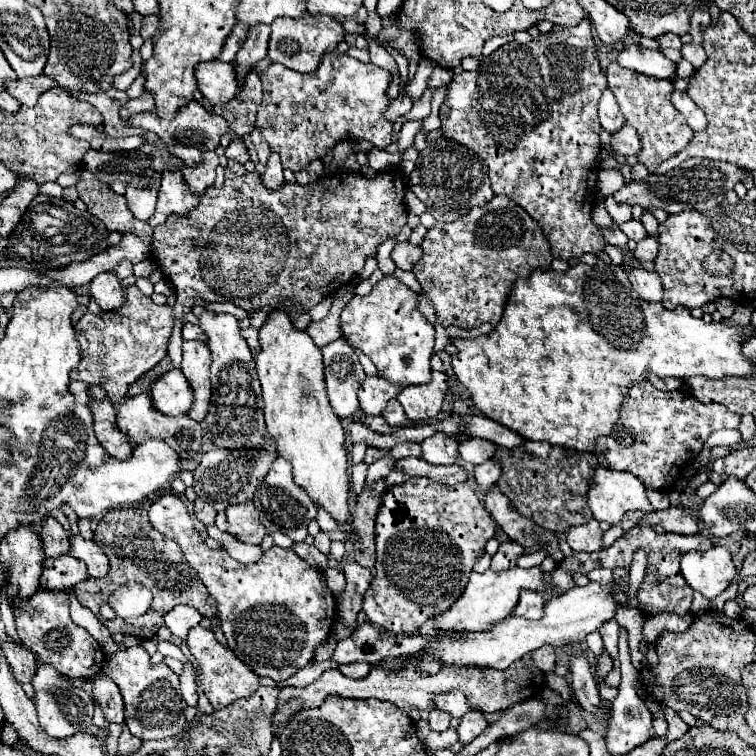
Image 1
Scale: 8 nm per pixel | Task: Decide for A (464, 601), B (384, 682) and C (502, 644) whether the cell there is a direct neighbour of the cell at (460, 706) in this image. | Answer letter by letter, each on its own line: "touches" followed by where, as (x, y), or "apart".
A: apart
B: touches (452, 691)
C: apart

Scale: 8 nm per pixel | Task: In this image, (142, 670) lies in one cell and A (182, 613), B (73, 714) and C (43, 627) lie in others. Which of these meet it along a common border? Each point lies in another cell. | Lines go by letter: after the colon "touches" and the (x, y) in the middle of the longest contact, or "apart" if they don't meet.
A: apart
B: apart
C: touches (102, 664)

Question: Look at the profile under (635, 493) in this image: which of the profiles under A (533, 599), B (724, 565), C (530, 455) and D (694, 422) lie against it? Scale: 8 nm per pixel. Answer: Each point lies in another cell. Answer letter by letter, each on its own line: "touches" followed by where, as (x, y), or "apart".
A: apart
B: apart
C: touches (588, 489)
D: touches (626, 471)

